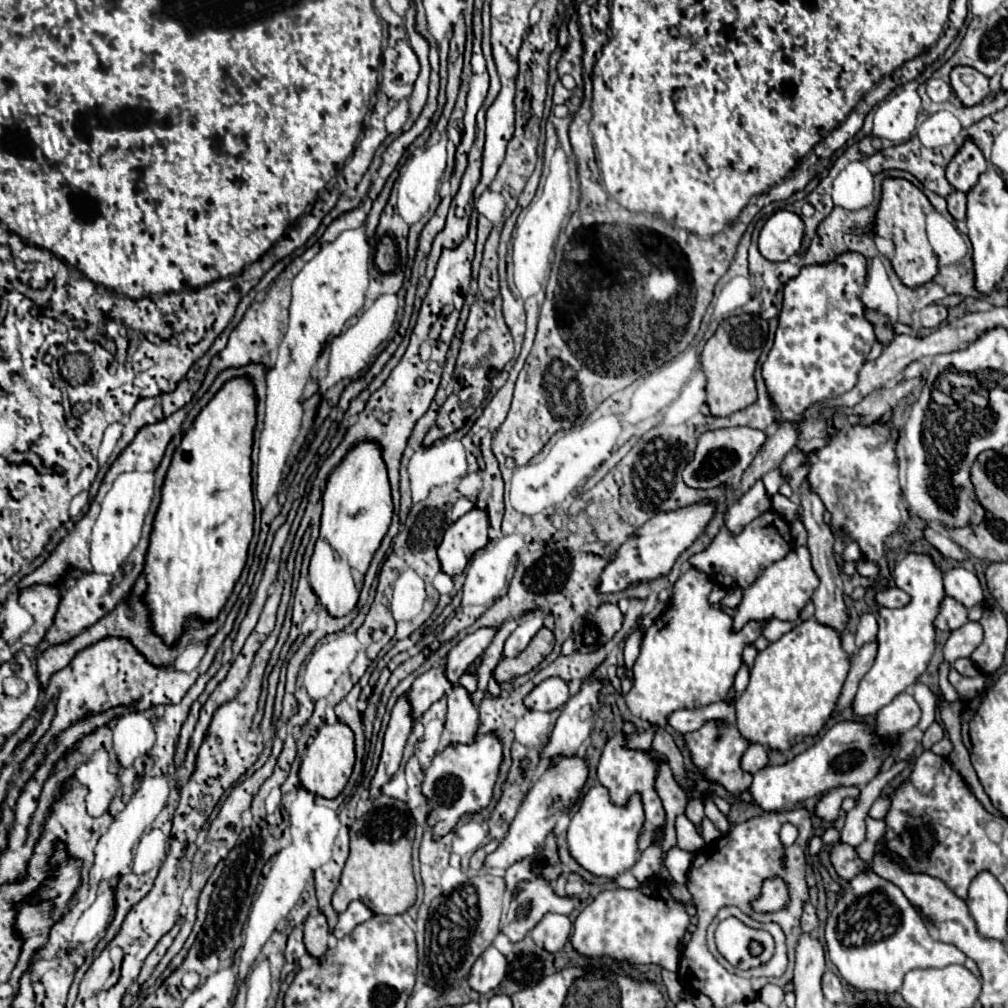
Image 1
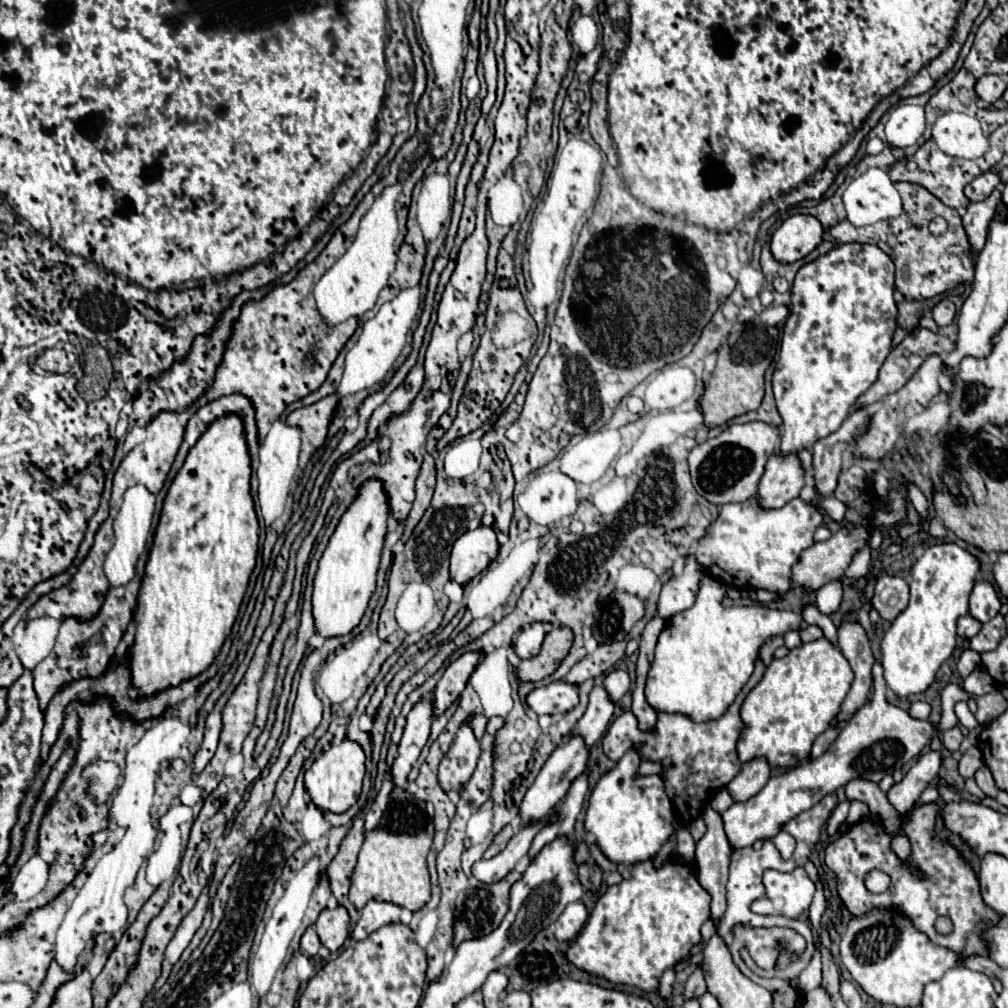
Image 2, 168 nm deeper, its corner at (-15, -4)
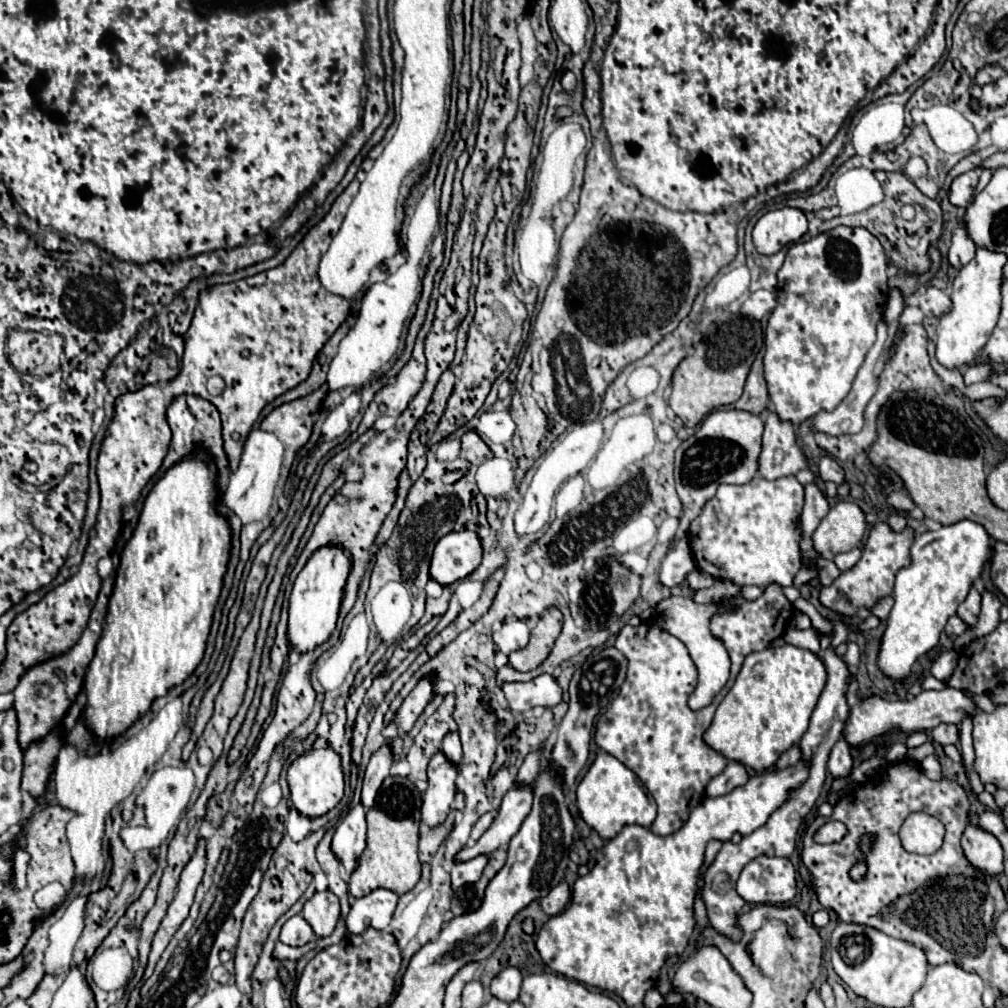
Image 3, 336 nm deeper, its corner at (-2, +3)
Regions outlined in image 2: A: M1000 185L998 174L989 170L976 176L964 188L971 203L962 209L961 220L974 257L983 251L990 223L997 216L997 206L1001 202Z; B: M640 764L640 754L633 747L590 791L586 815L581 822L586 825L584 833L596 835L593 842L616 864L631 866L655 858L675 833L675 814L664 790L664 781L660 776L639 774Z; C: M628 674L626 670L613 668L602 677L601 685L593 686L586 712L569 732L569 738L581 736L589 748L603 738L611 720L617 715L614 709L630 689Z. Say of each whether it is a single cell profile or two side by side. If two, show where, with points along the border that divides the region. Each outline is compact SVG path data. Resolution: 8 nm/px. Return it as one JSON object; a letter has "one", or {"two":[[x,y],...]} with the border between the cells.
{"A":{"two":[[997,188],[983,200],[971,202]]},"B":"one","C":{"two":[[601,685],[607,697],[616,706]]}}

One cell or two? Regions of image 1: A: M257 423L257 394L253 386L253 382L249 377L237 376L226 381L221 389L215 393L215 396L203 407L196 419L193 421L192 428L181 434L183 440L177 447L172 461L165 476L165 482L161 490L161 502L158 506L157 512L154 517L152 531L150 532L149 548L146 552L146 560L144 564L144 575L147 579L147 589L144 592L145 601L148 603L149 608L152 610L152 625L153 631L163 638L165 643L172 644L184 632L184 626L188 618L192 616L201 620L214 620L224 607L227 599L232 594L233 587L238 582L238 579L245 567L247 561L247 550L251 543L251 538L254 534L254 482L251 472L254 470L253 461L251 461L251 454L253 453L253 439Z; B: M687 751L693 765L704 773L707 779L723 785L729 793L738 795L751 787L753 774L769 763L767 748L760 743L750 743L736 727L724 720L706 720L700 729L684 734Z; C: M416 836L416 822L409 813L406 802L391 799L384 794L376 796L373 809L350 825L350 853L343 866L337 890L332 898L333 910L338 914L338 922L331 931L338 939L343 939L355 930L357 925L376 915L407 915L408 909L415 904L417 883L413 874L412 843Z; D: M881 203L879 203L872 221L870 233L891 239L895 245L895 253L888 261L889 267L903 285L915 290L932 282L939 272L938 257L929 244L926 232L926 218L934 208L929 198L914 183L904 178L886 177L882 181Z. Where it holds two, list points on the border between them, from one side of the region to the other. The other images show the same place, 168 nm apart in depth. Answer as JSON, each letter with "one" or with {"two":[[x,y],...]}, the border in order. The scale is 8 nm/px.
{"A":"one","B":{"two":[[750,743],[742,754],[740,764],[752,774]]},"C":{"two":[[373,913],[360,900],[356,899],[338,914]]},"D":"one"}

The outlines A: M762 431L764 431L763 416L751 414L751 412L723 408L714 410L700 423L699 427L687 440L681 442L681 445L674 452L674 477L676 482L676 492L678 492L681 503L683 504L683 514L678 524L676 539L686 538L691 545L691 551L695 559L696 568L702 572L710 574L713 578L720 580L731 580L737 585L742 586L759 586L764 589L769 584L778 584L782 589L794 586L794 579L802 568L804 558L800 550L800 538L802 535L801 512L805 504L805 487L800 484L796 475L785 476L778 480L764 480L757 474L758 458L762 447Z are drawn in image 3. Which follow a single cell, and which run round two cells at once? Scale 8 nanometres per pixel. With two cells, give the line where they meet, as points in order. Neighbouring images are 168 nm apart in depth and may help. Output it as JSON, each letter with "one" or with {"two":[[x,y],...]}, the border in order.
{"A":{"two":[[757,474],[745,483],[721,483],[716,488],[716,492],[690,522],[687,536]]}}

